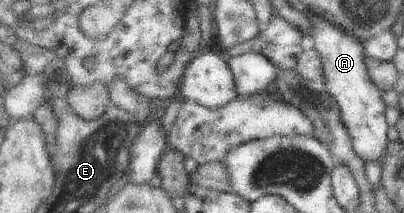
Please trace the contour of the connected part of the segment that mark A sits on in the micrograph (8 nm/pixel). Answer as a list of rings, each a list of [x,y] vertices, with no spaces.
[[[310,17],[314,23],[312,37],[315,38],[315,49],[320,53],[323,62],[323,79],[326,91],[336,99],[342,123],[352,139],[354,153],[366,161],[380,161],[386,157],[388,147],[388,123],[386,121],[387,106],[382,101],[383,93],[372,82],[367,70],[366,48],[358,38],[344,33],[338,25],[328,23],[324,17]]]

